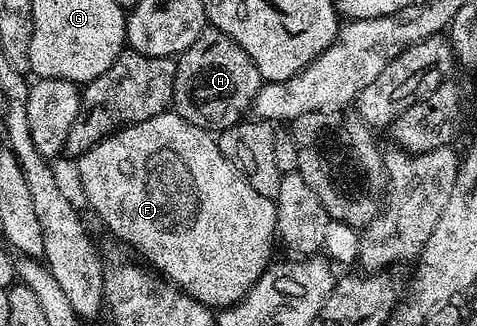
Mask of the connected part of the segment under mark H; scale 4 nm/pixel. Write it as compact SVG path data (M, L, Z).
M209 27L176 60L176 77L171 107L186 122L202 126L213 134L219 134L225 128L241 123L245 119L244 111L253 107L262 81L258 66L226 34Z

